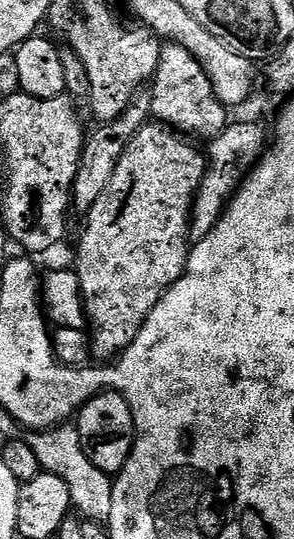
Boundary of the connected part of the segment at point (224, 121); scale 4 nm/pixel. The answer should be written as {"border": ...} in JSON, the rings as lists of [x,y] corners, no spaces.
{"border":[[[166,42],[161,49],[161,64],[151,80],[151,115],[156,122],[168,125],[186,136],[198,135],[212,141],[230,122],[230,112],[215,98],[215,89],[199,61],[177,43]]]}

